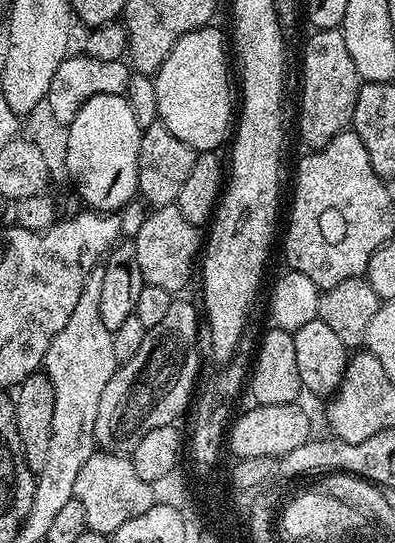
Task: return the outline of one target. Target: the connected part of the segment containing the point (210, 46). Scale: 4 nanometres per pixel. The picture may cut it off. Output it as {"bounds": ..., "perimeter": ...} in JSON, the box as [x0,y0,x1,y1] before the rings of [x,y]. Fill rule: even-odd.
{"bounds":[154,25,232,153],"perimeter":[[[214,25],[184,33],[184,37],[180,37],[176,45],[172,45],[172,53],[168,53],[164,65],[154,79],[160,122],[172,129],[172,133],[176,133],[180,141],[184,141],[198,153],[221,148],[225,139],[227,142],[228,132],[232,127],[226,51],[228,55],[227,40],[226,43],[222,40],[221,33]]]}

